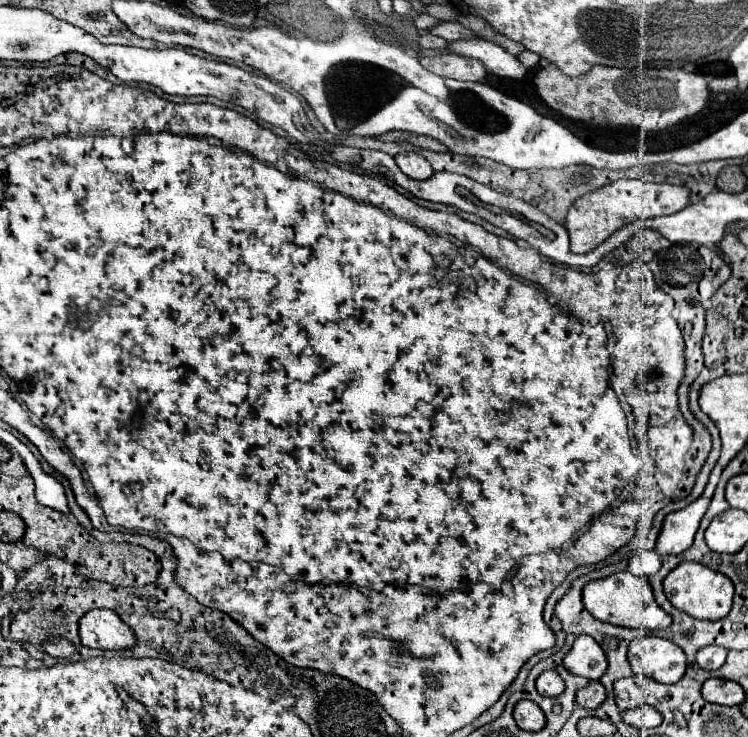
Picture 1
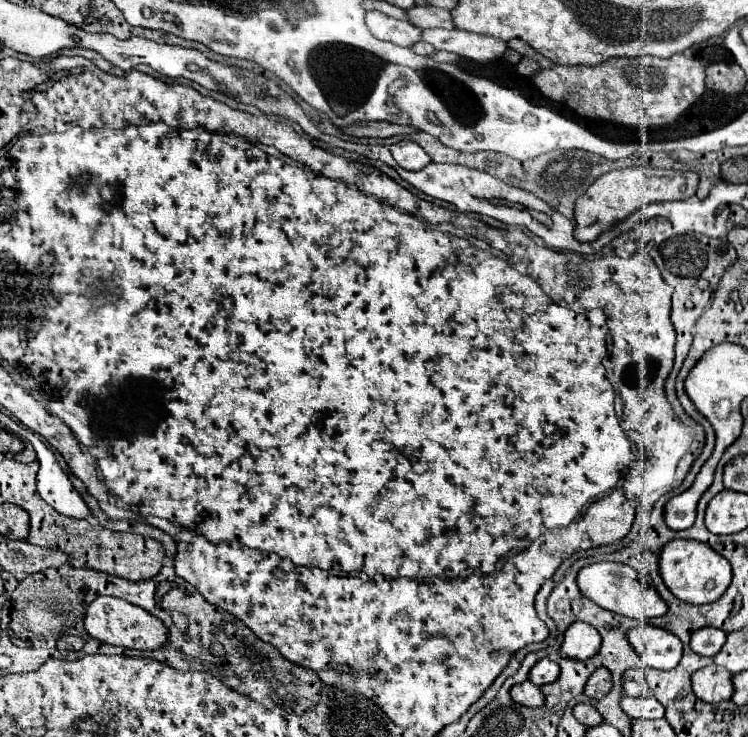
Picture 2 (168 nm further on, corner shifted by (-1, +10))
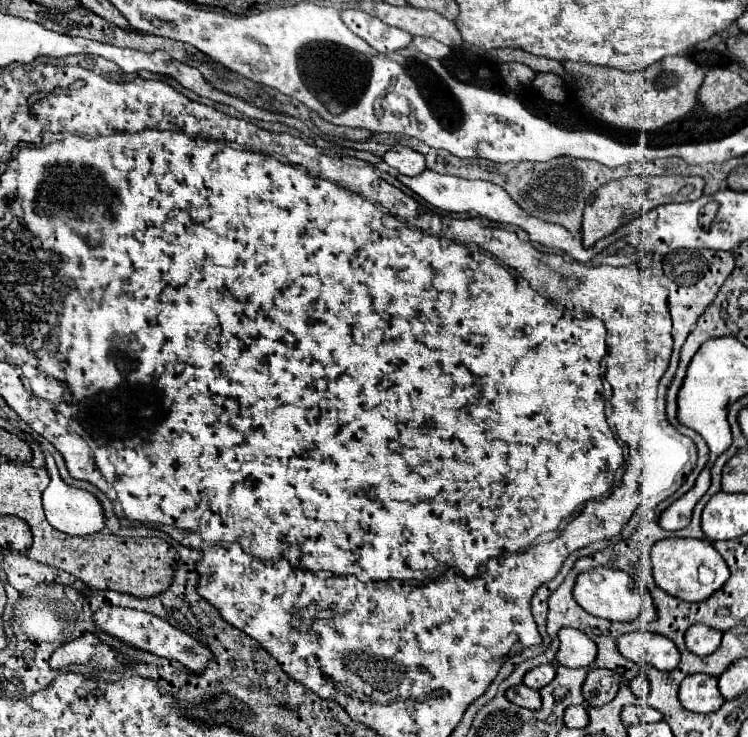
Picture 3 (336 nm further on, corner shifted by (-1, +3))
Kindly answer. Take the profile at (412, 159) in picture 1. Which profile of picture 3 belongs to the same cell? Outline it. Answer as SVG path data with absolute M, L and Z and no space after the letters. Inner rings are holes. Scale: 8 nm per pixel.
M392 146L384 154L384 162L394 170L398 170L400 174L408 174L408 176L416 176L426 168L424 156L408 146Z

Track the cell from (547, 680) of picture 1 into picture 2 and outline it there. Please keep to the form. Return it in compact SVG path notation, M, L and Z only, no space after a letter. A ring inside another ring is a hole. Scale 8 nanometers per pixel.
M540 659L532 667L532 671L530 671L530 681L534 685L542 687L542 685L548 685L548 683L556 681L558 675L560 675L560 667L558 667L556 661L552 661L552 659Z

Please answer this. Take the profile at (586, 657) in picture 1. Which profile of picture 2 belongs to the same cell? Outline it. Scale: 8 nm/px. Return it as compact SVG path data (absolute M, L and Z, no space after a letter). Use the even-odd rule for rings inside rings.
M578 621L566 629L560 655L586 661L600 651L600 645L602 645L600 633L592 625Z

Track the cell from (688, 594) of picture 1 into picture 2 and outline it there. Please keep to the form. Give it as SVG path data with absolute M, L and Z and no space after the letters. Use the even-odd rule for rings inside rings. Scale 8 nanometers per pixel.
M674 539L668 545L664 545L660 553L660 575L666 587L672 591L672 595L678 597L680 601L692 603L692 605L698 605L698 603L706 605L706 603L718 601L724 595L724 591L730 587L732 567L722 555L718 555L706 543Z

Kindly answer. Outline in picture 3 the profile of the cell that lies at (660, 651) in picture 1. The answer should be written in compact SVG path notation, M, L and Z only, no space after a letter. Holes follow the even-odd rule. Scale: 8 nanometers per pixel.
M634 630L628 634L622 634L616 640L618 652L636 662L636 664L650 664L658 670L672 670L676 668L680 660L680 652L676 644L662 634L654 634L650 630Z

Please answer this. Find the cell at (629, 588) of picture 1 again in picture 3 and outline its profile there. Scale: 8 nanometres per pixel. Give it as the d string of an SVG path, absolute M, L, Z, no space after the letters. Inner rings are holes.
M598 566L592 570L582 572L576 578L574 584L574 600L592 616L598 618L608 618L608 620L616 620L616 622L630 622L636 620L644 608L644 600L642 594L638 592L634 580L622 572L622 570L612 570L606 566Z

